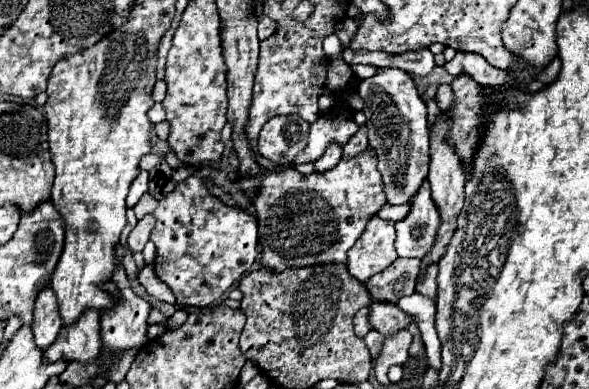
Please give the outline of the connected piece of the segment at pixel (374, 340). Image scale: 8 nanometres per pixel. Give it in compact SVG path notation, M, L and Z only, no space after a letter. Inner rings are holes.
M372 330L372 332L368 332L368 336L364 338L364 342L366 342L366 346L368 346L368 350L370 350L372 358L376 360L376 358L380 356L380 352L382 352L382 344L384 344L384 336L382 336L380 332Z

